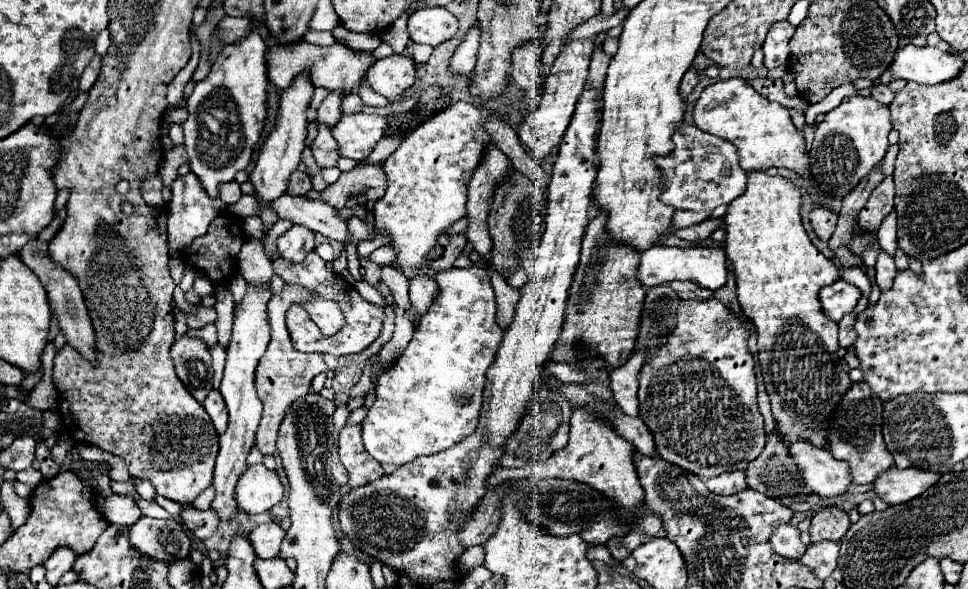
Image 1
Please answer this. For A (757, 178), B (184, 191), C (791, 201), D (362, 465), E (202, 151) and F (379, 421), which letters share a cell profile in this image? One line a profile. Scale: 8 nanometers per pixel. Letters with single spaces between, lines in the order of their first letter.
A C
B
D
E
F

